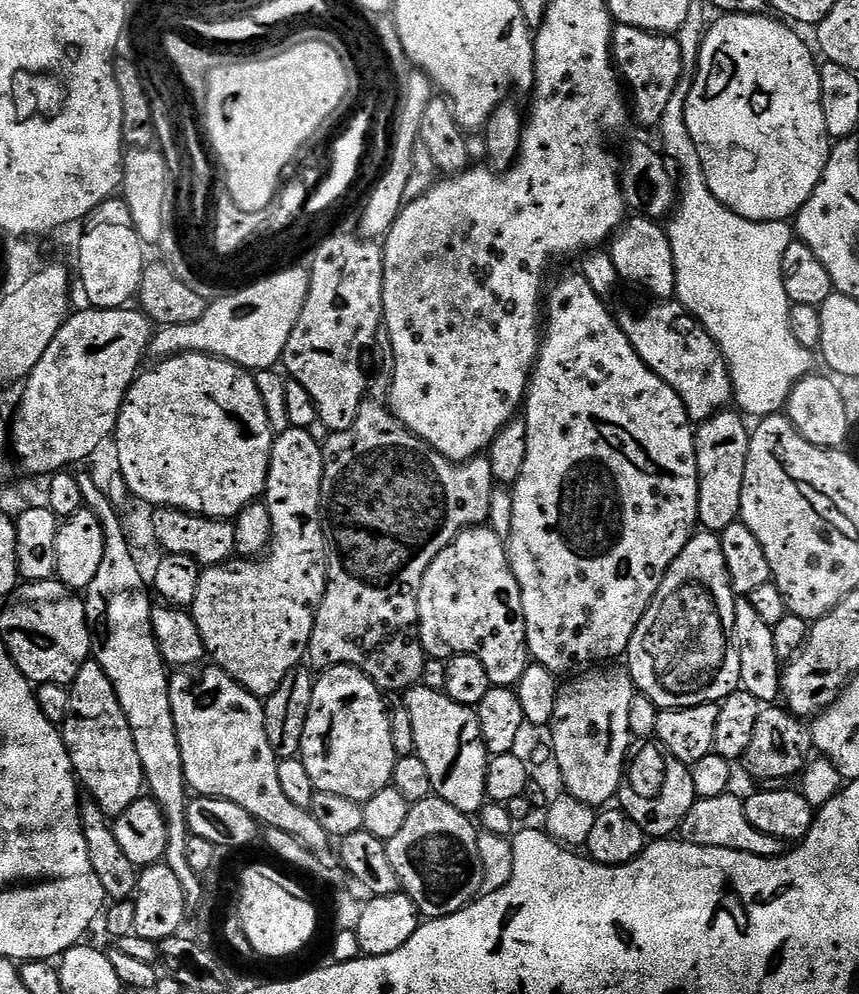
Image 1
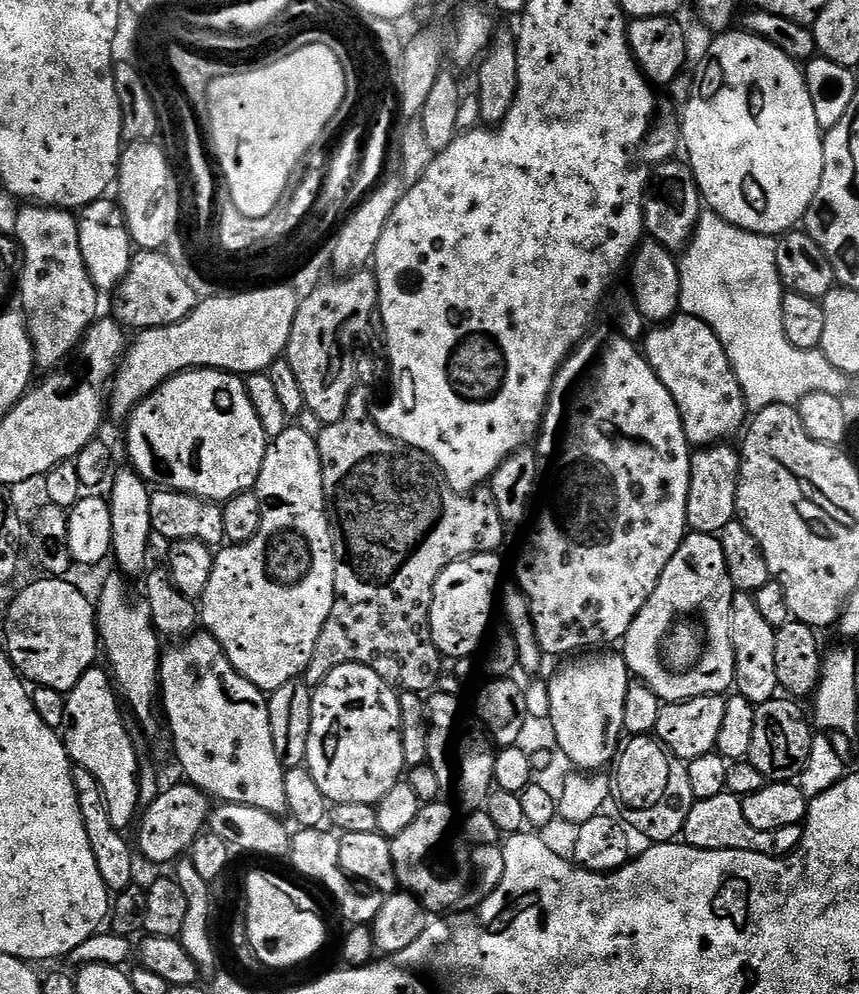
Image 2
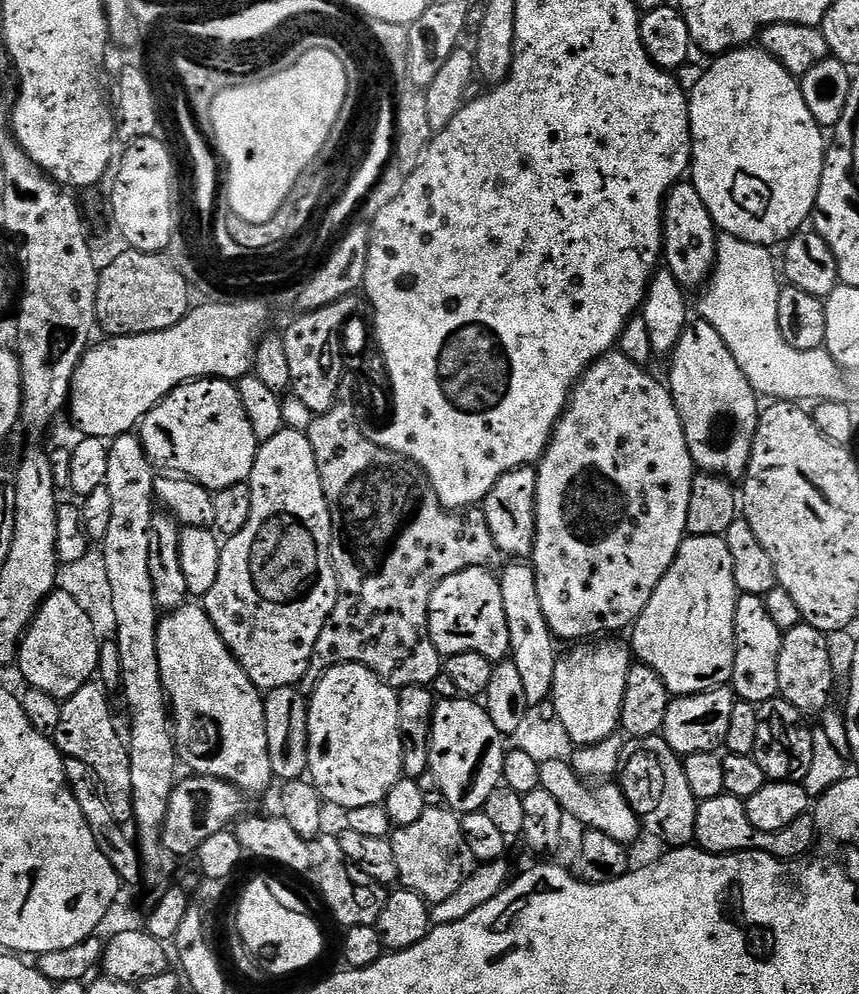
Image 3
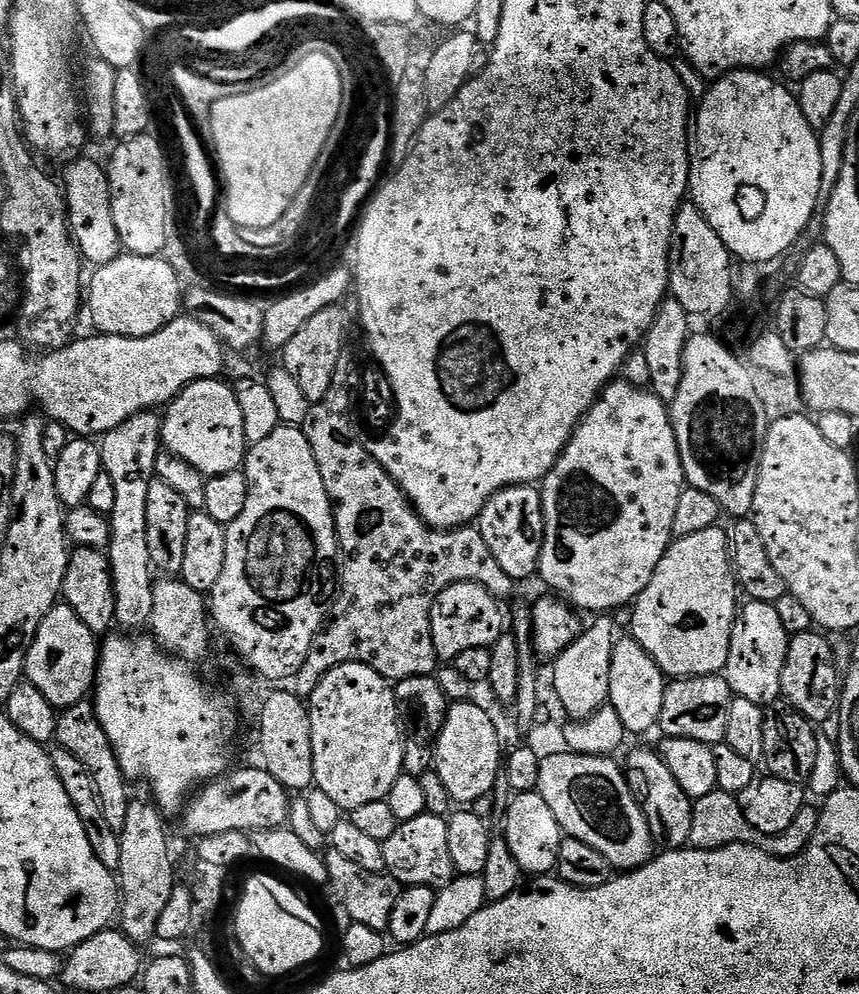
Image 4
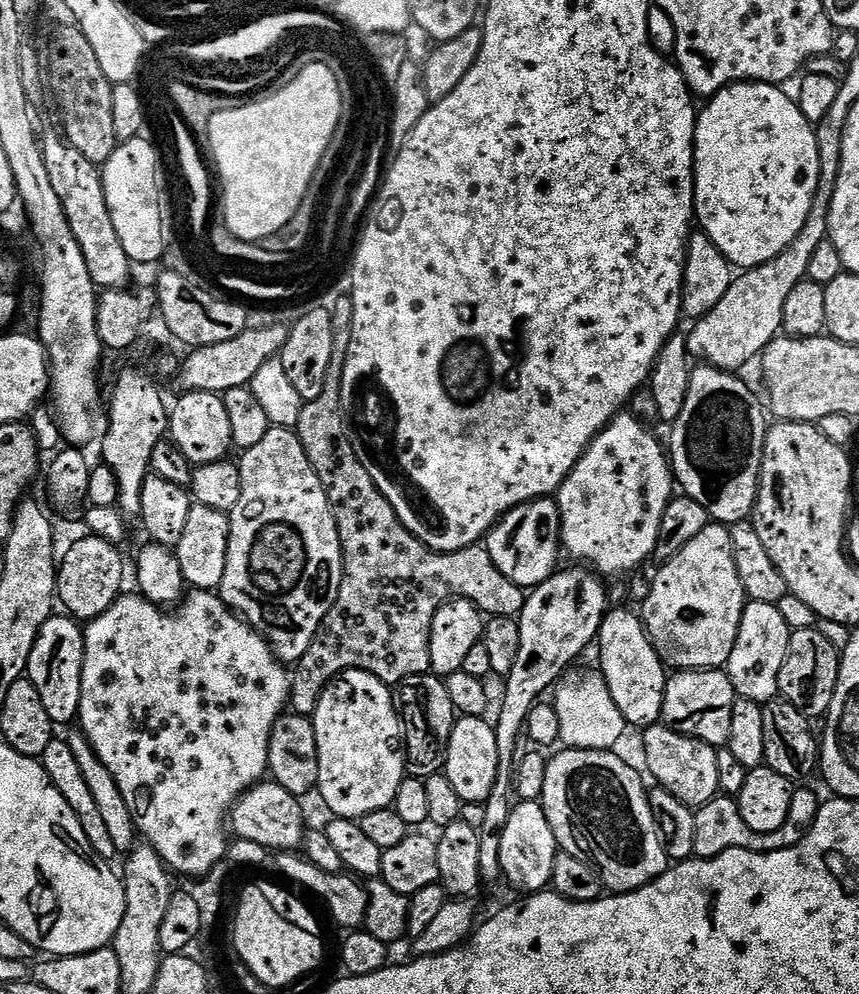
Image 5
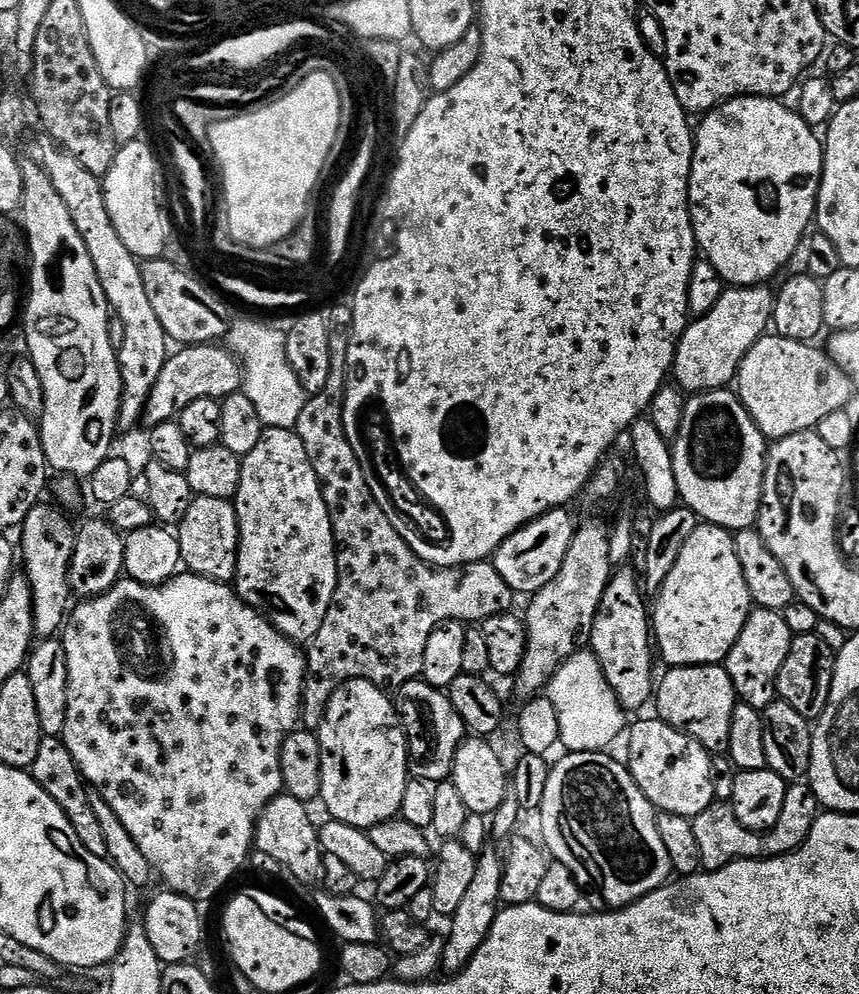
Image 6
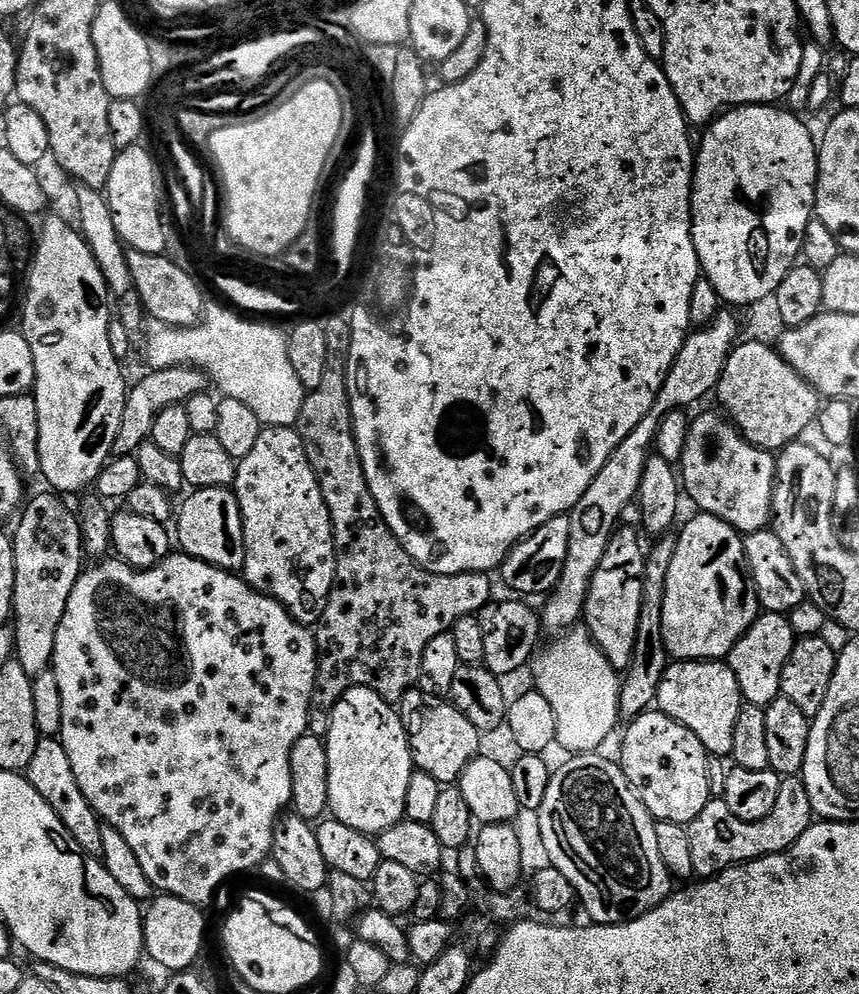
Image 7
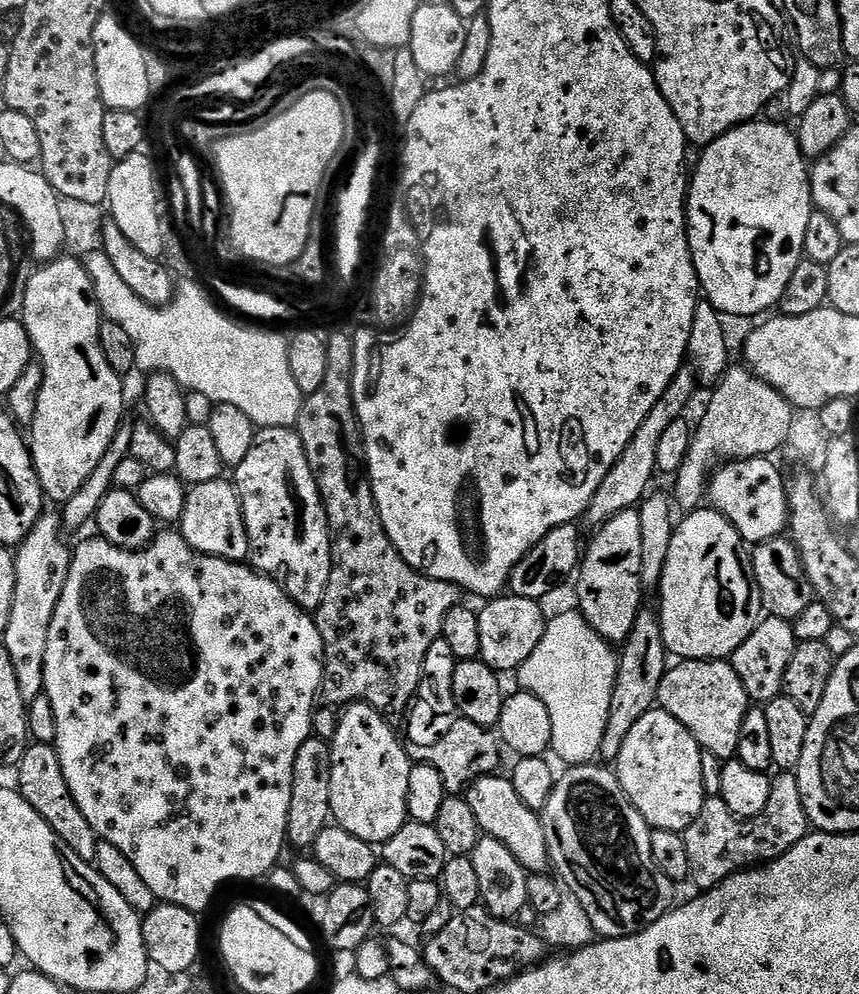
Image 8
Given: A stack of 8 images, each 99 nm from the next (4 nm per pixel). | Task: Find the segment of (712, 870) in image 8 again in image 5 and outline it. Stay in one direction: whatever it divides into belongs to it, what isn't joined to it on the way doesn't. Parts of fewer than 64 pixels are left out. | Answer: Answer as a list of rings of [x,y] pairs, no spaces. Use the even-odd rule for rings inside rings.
[[[800,786],[793,791],[790,802],[790,814],[786,814],[786,822],[778,826],[773,832],[759,832],[750,830],[746,822],[742,822],[739,803],[725,794],[718,794],[710,802],[695,809],[696,821],[694,822],[694,853],[701,860],[713,860],[718,854],[726,850],[750,850],[751,852],[777,852],[798,843],[810,830],[815,822],[820,809],[821,797],[816,797],[810,789]]]

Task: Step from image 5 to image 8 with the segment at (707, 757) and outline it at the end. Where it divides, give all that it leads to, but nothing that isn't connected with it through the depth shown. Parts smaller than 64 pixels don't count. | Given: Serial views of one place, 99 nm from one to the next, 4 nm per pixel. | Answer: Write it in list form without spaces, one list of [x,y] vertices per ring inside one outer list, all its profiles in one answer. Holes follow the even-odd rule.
[[[657,706],[642,714],[630,730],[614,761],[614,771],[622,790],[653,830],[684,833],[702,810],[705,753],[700,743],[663,708]]]

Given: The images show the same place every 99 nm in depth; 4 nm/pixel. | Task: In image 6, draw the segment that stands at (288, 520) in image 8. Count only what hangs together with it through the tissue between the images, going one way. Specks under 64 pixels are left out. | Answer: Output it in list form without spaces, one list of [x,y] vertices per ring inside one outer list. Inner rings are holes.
[[[265,427],[262,438],[258,438],[258,446],[241,459],[240,465],[242,482],[238,482],[238,494],[234,501],[240,527],[234,581],[236,593],[289,640],[310,642],[318,634],[322,618],[326,618],[326,610],[330,610],[338,582],[336,539],[314,466],[310,466],[306,446],[302,446],[302,438],[298,438],[295,430],[270,427]]]

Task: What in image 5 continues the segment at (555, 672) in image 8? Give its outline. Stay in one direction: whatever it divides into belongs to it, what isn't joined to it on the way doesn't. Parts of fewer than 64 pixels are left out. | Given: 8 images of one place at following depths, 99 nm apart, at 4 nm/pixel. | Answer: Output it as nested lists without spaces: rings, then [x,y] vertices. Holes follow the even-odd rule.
[[[569,671],[555,689],[554,705],[561,727],[560,740],[569,748],[589,748],[599,752],[615,749],[615,744],[626,731],[622,710],[614,706],[614,698],[610,698],[610,690],[599,671],[576,671]]]

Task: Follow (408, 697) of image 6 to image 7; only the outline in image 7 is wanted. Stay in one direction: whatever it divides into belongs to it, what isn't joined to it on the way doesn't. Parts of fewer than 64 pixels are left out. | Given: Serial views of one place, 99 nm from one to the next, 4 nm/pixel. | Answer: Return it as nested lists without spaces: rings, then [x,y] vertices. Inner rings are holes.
[[[440,702],[437,708],[432,708],[428,712],[428,717],[421,722],[410,736],[412,746],[412,762],[419,771],[430,774],[441,786],[452,786],[459,781],[460,775],[466,770],[466,766],[471,760],[480,755],[481,733],[470,722],[466,714],[459,711],[452,702]]]

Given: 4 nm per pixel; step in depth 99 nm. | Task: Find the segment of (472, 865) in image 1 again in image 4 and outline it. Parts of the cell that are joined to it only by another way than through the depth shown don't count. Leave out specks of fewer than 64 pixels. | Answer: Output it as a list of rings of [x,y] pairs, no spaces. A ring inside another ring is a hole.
[[[425,814],[403,821],[396,827],[394,834],[390,834],[390,838],[384,841],[383,846],[387,875],[402,886],[439,890],[458,875],[454,858],[450,858],[448,821],[443,816]]]

